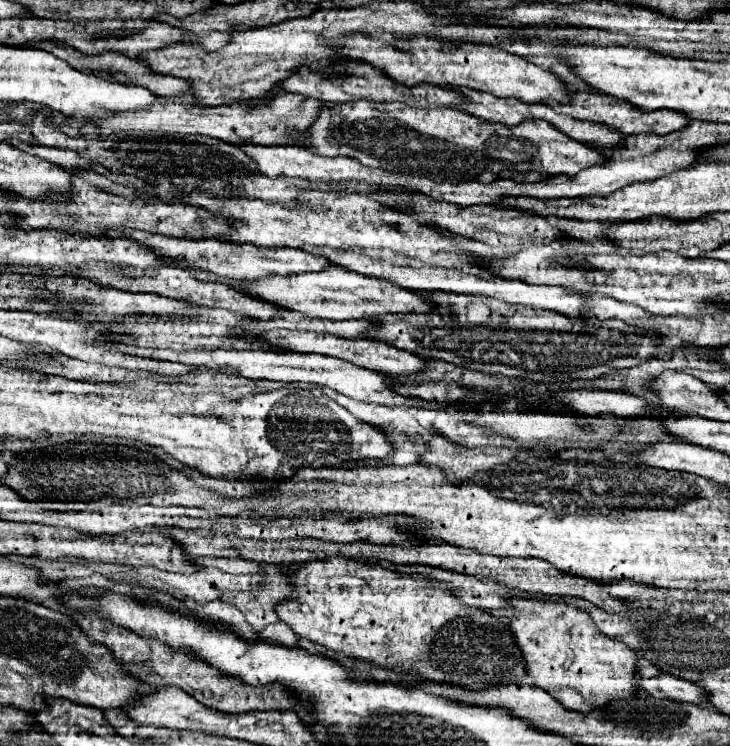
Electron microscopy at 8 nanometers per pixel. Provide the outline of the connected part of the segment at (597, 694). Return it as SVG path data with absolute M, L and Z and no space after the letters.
M513 598L511 606L515 608L515 614L507 620L509 632L513 634L515 644L521 650L527 676L531 678L533 686L549 692L563 708L573 712L591 712L595 706L603 706L611 700L619 698L633 698L635 696L635 662L637 652L629 650L625 644L611 640L609 636L601 634L593 620L587 616L587 612L565 604L565 602L553 602L553 600L525 600L525 598Z

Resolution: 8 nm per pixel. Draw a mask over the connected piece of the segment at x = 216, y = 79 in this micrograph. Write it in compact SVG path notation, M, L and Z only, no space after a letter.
M321 9L307 18L233 32L231 42L217 52L207 52L201 46L171 44L159 50L141 52L139 58L145 60L149 70L155 74L169 74L187 80L193 90L193 98L199 104L207 106L251 100L275 90L277 84L291 76L291 72L295 72L295 68L301 64L307 64L315 70L315 66L331 62L330 57L339 58L335 55L341 53L346 42L343 21L329 22L325 19L326 13L325 9Z

